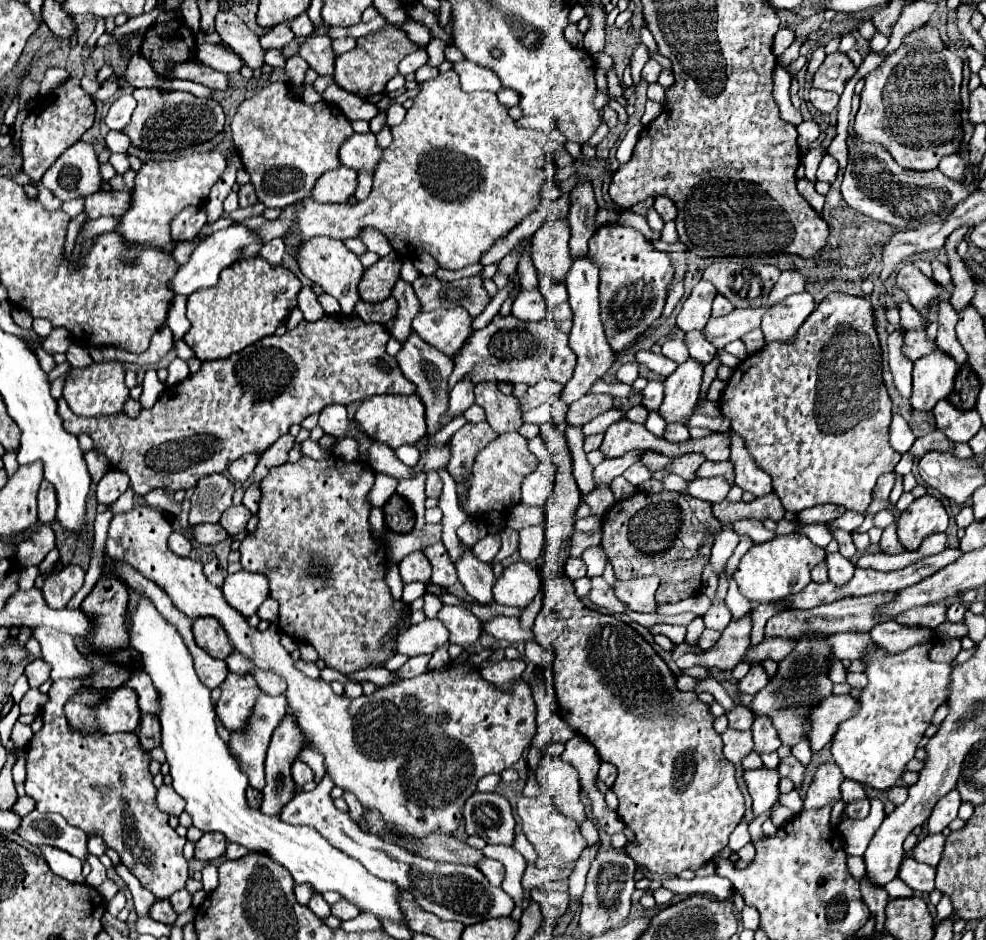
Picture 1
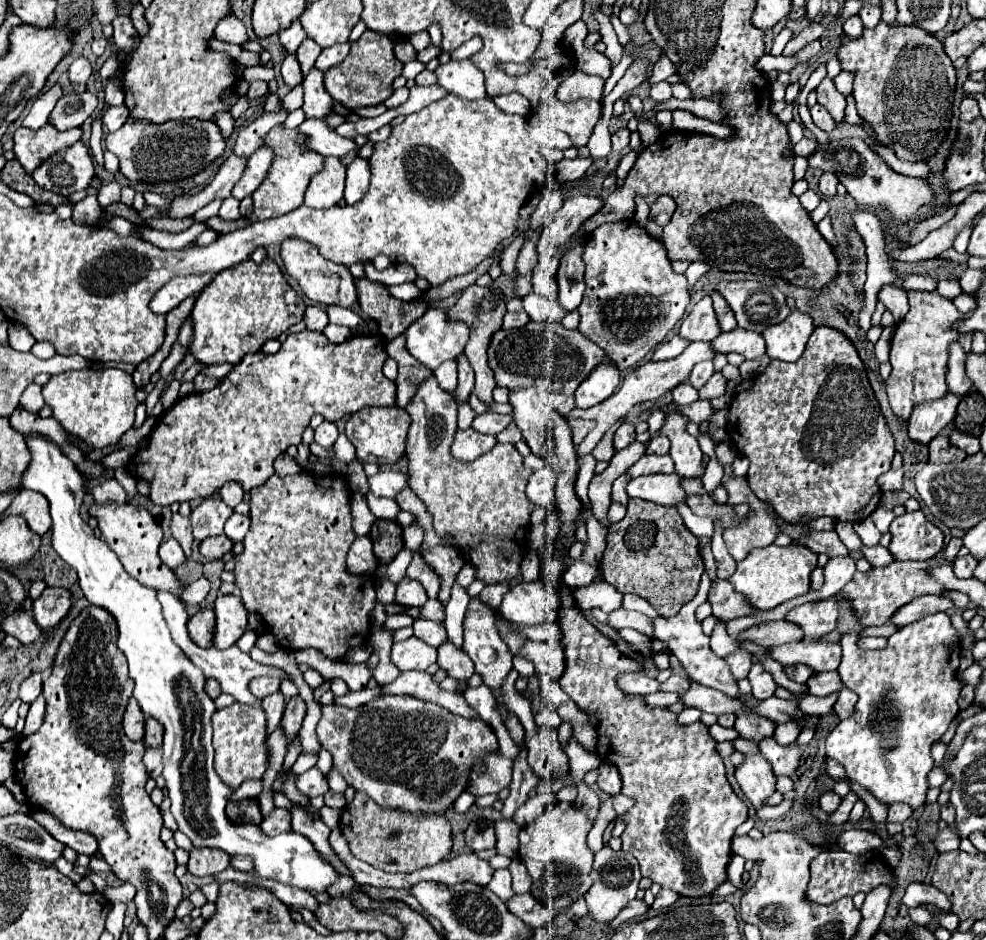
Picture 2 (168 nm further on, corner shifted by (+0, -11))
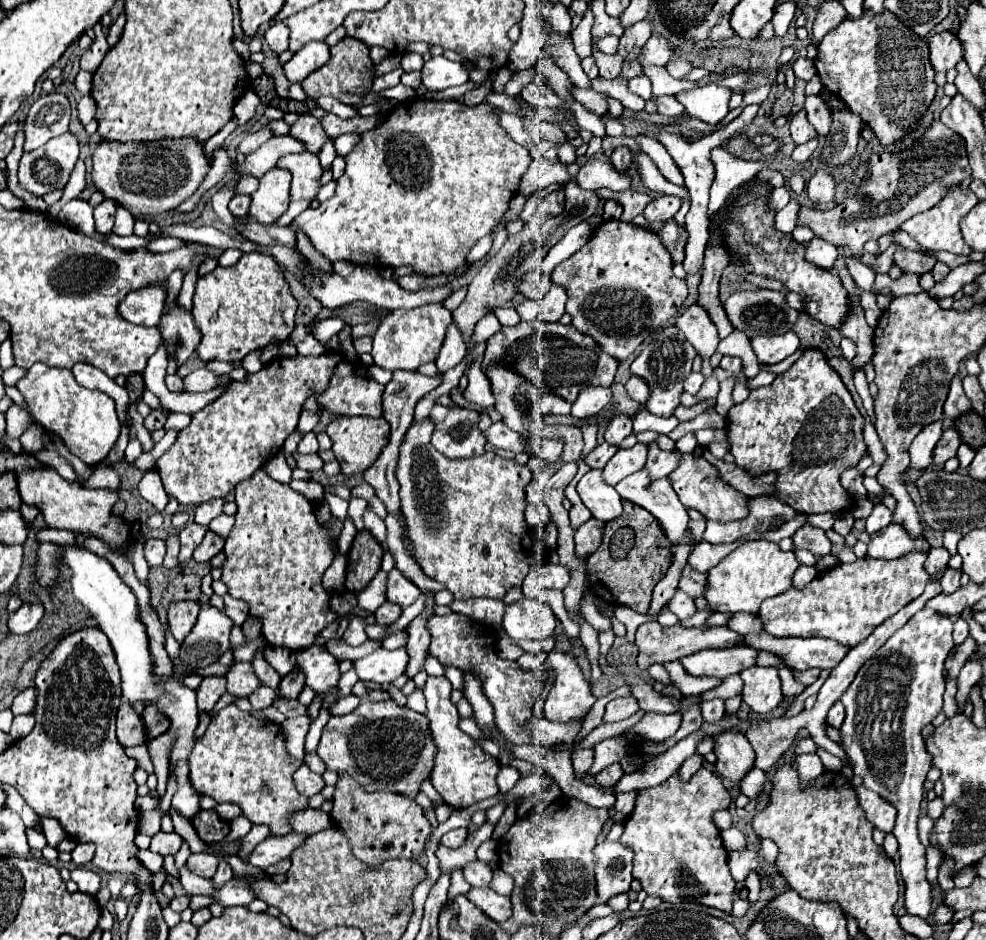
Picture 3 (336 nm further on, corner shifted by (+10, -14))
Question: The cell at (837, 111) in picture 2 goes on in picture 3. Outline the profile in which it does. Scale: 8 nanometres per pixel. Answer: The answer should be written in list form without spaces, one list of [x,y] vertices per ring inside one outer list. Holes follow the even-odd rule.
[[[807,96],[805,100],[805,110],[807,110],[807,118],[809,122],[815,126],[819,136],[825,136],[829,132],[829,126],[833,122],[831,118],[831,108],[825,104],[825,100],[821,96]]]

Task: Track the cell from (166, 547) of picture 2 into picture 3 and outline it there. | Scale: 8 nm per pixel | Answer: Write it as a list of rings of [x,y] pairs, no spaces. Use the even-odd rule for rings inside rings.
[[[151,538],[145,542],[145,560],[149,562],[151,568],[155,566],[163,566],[163,558],[165,558],[165,542]]]

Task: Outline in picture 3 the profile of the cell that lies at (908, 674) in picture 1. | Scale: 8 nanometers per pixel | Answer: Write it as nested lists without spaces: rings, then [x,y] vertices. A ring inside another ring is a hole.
[[[923,608],[919,610],[897,634],[893,634],[875,654],[873,658],[859,668],[855,680],[849,684],[841,702],[847,710],[845,722],[839,728],[841,748],[849,756],[853,764],[853,774],[861,778],[863,786],[877,792],[881,798],[891,802],[897,808],[897,824],[895,838],[899,842],[899,870],[905,882],[905,908],[909,914],[927,918],[931,914],[931,884],[925,876],[925,848],[917,838],[917,814],[923,798],[923,782],[931,768],[931,754],[925,750],[925,740],[921,730],[935,720],[935,716],[943,710],[943,692],[945,692],[945,660],[955,646],[953,642],[953,622],[949,616],[939,614],[935,610]]]

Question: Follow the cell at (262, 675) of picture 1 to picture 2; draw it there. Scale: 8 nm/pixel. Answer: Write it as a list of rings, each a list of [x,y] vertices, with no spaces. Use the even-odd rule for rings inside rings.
[[[259,677],[259,679],[251,679],[249,691],[251,691],[257,699],[263,699],[263,697],[267,697],[267,695],[279,691],[279,679],[275,679],[275,677]]]

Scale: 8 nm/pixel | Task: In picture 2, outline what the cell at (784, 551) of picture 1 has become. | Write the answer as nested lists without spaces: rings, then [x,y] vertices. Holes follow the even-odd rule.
[[[769,545],[759,551],[751,551],[751,555],[739,561],[737,571],[729,577],[729,581],[735,585],[735,591],[747,599],[751,607],[765,611],[781,605],[783,601],[805,595],[809,591],[809,575],[815,567],[817,567],[817,555],[803,545],[789,545],[789,547]]]

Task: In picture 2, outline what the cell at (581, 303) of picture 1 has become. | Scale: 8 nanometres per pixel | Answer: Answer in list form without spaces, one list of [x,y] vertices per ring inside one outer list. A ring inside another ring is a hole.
[[[599,365],[587,381],[583,381],[575,391],[575,401],[579,409],[589,409],[605,399],[619,387],[619,371],[613,365]]]

